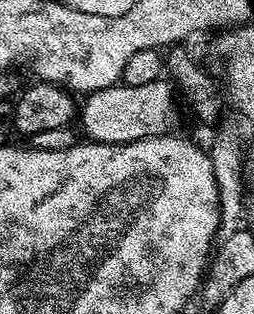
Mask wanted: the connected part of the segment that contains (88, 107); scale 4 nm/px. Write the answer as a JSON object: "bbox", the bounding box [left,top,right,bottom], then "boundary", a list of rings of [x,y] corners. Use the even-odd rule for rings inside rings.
{"bbox":[79,80,178,145],"boundary":[[[168,80],[137,86],[117,84],[93,90],[79,107],[79,129],[87,141],[108,145],[122,145],[143,138],[159,138],[167,135],[171,131],[168,129],[176,122],[176,98],[178,100],[177,91]]]}

